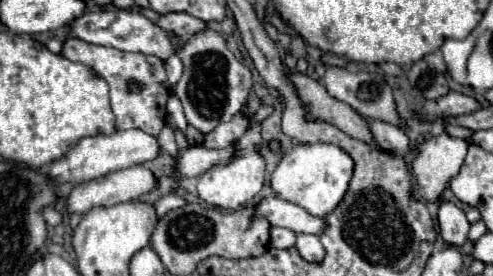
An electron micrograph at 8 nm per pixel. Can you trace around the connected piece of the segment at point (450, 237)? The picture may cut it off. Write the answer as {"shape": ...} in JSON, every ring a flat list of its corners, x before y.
{"shape":[[441,202,439,204,439,232,441,232,441,238,447,244,463,246,467,242,469,228,471,228,471,224,465,218,463,210,459,210,451,202]]}

